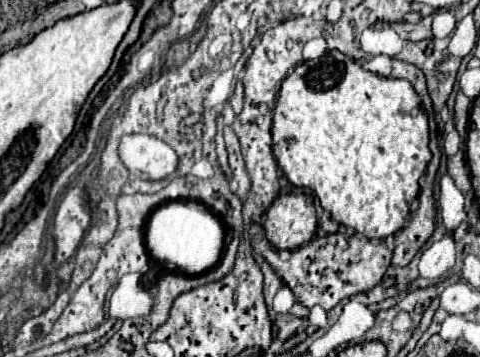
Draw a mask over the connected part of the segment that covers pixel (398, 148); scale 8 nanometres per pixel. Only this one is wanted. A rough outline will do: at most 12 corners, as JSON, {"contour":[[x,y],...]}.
{"contour":[[340,51],[282,81],[278,167],[394,235],[432,153],[406,79]]}

